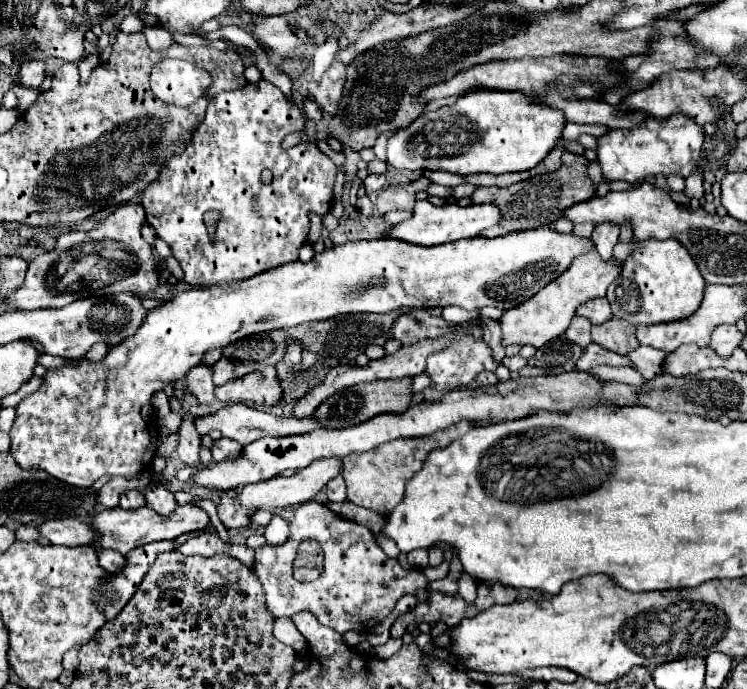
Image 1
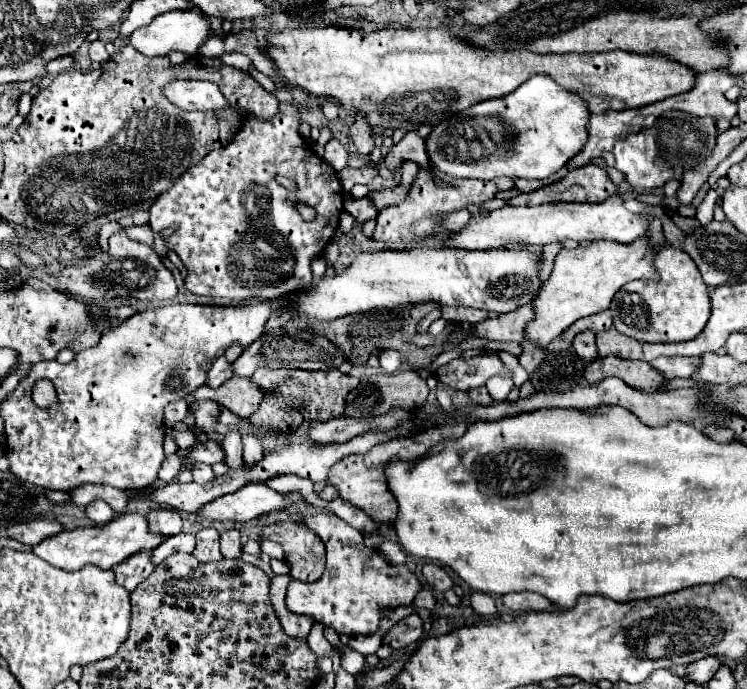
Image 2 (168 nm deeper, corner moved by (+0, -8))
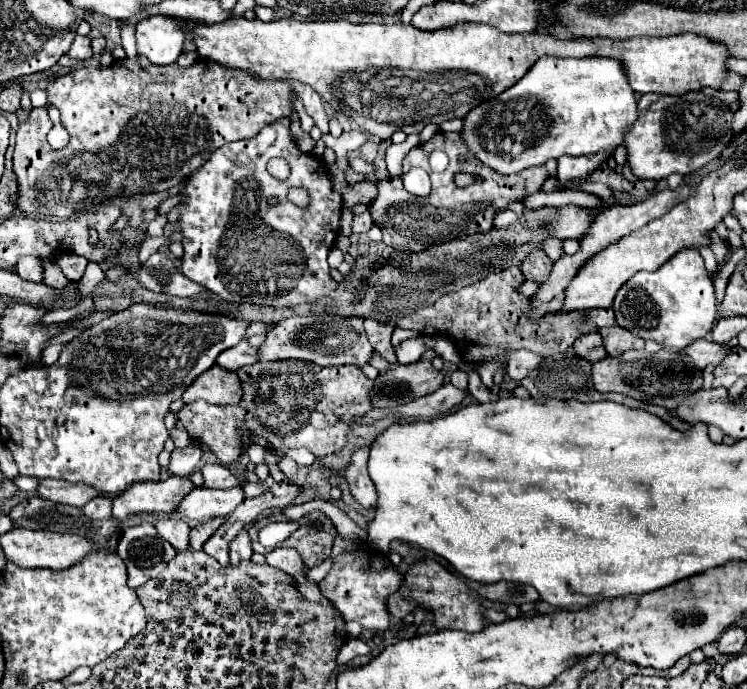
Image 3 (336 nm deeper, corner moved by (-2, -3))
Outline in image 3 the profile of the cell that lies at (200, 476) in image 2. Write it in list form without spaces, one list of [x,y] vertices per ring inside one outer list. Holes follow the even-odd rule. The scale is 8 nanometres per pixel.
[[[206,464],[202,468],[202,474],[204,474],[204,480],[206,480],[204,482],[206,488],[228,490],[232,486],[238,486],[238,478],[228,468],[224,468],[220,464]]]

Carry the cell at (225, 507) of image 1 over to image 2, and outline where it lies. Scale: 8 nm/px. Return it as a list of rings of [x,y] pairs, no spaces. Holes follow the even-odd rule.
[[[234,527],[232,529],[226,529],[220,537],[220,545],[222,545],[222,555],[228,557],[228,559],[236,559],[240,557],[240,551],[242,551],[242,545],[240,545],[240,531],[236,531]]]

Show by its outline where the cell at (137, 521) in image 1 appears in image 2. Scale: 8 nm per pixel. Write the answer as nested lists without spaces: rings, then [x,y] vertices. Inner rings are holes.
[[[124,513],[124,515],[116,515],[106,525],[92,525],[92,527],[78,527],[74,531],[62,531],[60,535],[46,539],[46,543],[32,547],[32,551],[40,559],[48,561],[50,565],[56,565],[66,571],[76,571],[84,565],[98,565],[102,569],[112,569],[114,565],[122,563],[124,559],[128,559],[140,551],[156,549],[160,543],[164,543],[164,539],[168,539],[168,537],[152,533],[148,529],[148,521],[142,515]]]

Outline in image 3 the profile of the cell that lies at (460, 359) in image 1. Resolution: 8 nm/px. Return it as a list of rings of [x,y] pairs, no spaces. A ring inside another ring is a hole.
[[[516,350],[514,354],[506,354],[508,356],[508,376],[512,380],[522,380],[530,374],[530,370],[538,368],[540,362],[544,360],[544,356],[534,354],[530,350]]]

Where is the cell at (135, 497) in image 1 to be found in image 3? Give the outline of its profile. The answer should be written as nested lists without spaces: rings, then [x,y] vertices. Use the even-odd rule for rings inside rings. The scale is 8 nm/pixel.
[[[42,478],[38,480],[38,488],[36,488],[38,496],[52,500],[56,504],[74,504],[78,508],[82,508],[90,498],[98,496],[98,490],[90,490],[90,486],[78,486],[66,480],[54,480],[54,478]]]

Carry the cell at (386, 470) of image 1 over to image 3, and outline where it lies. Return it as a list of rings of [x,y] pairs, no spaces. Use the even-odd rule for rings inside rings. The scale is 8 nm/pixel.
[[[368,448],[356,450],[346,468],[346,480],[348,480],[352,496],[364,508],[374,508],[376,506],[376,490],[374,490],[374,484],[370,482],[366,462],[368,462]]]

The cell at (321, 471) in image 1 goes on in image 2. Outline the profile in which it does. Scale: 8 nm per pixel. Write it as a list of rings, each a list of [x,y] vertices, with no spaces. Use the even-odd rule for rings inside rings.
[[[248,483],[248,487],[242,487],[236,493],[224,495],[216,499],[214,503],[208,503],[208,507],[200,509],[200,515],[204,515],[210,521],[252,521],[268,513],[286,511],[288,503],[286,497],[264,483]]]

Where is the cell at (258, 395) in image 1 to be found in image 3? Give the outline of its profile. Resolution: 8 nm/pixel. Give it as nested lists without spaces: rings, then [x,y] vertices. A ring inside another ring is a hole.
[[[214,364],[206,374],[200,374],[182,394],[184,404],[194,400],[206,400],[210,404],[238,404],[242,398],[242,384],[230,370],[222,370]]]

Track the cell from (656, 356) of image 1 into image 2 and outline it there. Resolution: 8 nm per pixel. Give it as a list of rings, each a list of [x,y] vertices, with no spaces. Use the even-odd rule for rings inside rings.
[[[658,357],[650,361],[650,365],[664,375],[664,379],[672,377],[690,377],[700,363],[700,357]]]

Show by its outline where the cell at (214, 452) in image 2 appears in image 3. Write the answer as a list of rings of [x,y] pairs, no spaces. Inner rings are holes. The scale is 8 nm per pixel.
[[[190,444],[186,448],[174,448],[174,452],[170,454],[168,472],[174,476],[188,476],[196,470],[200,456],[202,456],[202,448],[196,444]]]

